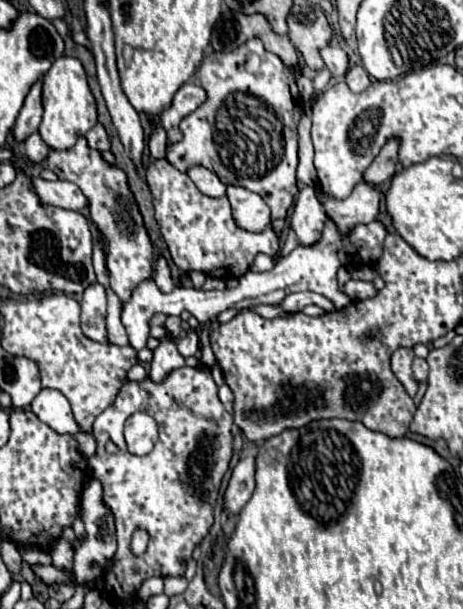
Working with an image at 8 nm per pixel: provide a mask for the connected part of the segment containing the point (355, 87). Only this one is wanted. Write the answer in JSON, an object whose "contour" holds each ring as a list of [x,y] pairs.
{"contour":[[[353,64],[345,74],[345,82],[353,92],[363,92],[371,84],[371,78],[361,64]]]}

